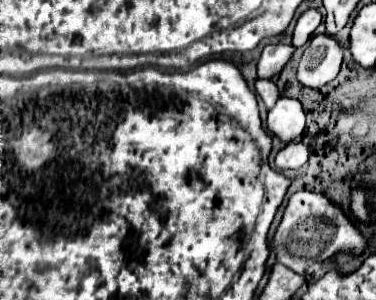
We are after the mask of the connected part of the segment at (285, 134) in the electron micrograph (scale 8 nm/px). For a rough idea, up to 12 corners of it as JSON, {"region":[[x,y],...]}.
{"region":[[279,98],[267,130],[283,144],[301,138],[305,112],[299,100]]}

